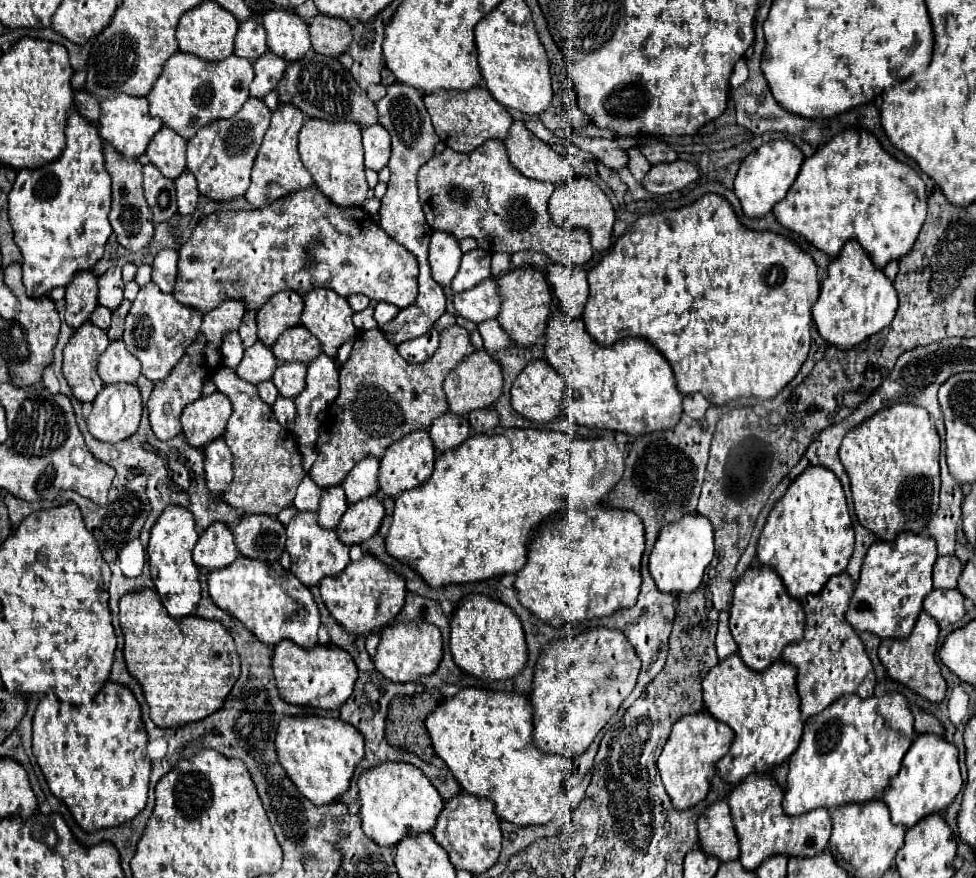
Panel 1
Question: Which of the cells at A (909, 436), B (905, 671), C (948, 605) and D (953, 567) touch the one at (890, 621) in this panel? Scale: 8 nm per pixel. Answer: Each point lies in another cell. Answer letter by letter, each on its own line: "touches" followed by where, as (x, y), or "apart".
A: touches (898, 534)
B: touches (909, 633)
C: touches (925, 597)
D: touches (932, 572)

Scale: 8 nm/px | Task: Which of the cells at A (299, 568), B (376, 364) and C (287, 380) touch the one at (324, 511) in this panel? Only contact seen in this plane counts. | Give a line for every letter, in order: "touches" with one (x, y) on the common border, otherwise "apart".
A: touches (321, 524)
B: touches (332, 486)
C: apart

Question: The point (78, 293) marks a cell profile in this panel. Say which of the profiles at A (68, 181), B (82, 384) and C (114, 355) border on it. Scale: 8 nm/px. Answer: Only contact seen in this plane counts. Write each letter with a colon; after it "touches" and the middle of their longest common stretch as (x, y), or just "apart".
A: touches (77, 273)
B: touches (81, 323)
C: apart

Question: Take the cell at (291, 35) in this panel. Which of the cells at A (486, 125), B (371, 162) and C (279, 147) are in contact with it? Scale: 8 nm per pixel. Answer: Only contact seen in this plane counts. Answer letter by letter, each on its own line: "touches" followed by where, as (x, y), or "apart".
A: apart
B: apart
C: apart

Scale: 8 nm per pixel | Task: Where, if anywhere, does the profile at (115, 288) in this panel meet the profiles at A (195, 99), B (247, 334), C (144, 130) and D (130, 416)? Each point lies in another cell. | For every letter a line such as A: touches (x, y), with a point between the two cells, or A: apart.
A: apart
B: apart
C: apart
D: apart

